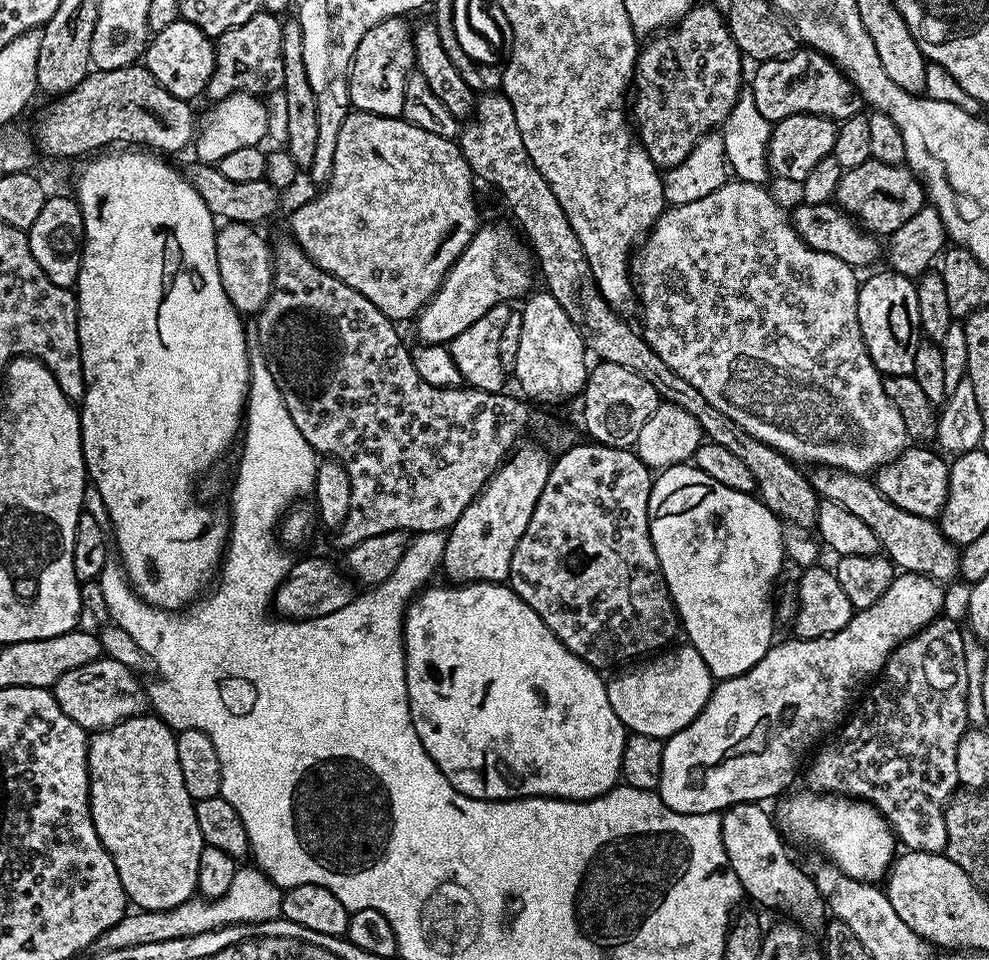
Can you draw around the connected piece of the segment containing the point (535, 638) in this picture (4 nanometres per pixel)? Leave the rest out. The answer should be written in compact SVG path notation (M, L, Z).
M460 582L460 583L457 583L457 584L456 584L456 585L455 585L455 586L448 586L448 587L452 587L452 588L436 588L436 587L437 587L437 586L429 586L429 587L427 587L427 588L425 588L425 589L423 589L423 591L421 591L421 592L420 592L420 593L419 593L419 595L417 595L417 597L416 597L416 599L415 599L415 600L413 600L413 601L412 601L412 603L411 603L411 604L409 604L409 605L408 605L408 611L407 611L407 612L405 612L405 614L404 614L404 657L405 657L405 658L406 658L406 690L407 690L407 691L408 691L408 705L409 705L409 706L410 706L410 718L411 718L411 719L412 719L412 721L413 721L413 722L414 722L414 730L415 730L415 731L416 731L416 733L417 733L417 734L418 734L418 738L419 738L419 739L420 739L420 741L421 741L421 742L422 742L422 746L423 746L423 747L424 747L424 749L425 749L425 750L426 750L426 754L430 754L430 758L434 758L434 762L435 762L435 763L436 763L436 765L437 765L437 766L438 766L438 770L442 770L442 774L443 774L443 775L444 775L444 776L445 776L445 777L446 777L446 778L447 778L447 779L448 779L448 780L449 780L449 781L450 781L450 783L452 783L452 785L453 785L453 786L455 786L455 788L457 788L457 790L459 790L459 791L460 791L460 792L461 792L461 793L462 793L462 794L466 794L466 795L467 795L467 796L469 796L469 797L470 797L470 798L474 798L474 799L475 799L475 800L523 800L523 799L525 799L525 798L527 798L527 797L530 797L530 796L547 796L547 797L549 797L549 798L551 798L551 799L553 799L553 800L593 800L593 799L594 799L594 798L598 798L598 797L599 797L599 796L605 796L605 795L606 795L606 794L607 794L607 792L609 792L609 790L610 790L610 789L611 789L611 788L614 788L614 787L617 787L617 784L618 784L618 765L619 765L619 762L620 762L620 753L621 753L621 752L623 752L623 750L625 750L625 742L626 742L626 741L628 741L628 737L629 737L629 735L630 735L630 734L629 734L629 732L628 732L628 730L627 730L627 728L626 728L626 726L625 726L625 724L624 724L624 723L622 723L622 722L620 722L620 719L619 719L619 718L618 718L618 714L614 714L614 706L610 706L610 698L609 698L609 697L608 697L608 685L607 685L607 683L606 683L606 680L605 680L605 677L603 677L603 678L602 678L602 677L600 677L600 676L603 676L603 675L601 675L601 673L600 673L600 672L599 672L599 671L597 671L597 669L595 669L595 668L593 668L593 667L592 667L592 665L590 665L590 664L588 664L588 663L586 663L586 661L584 661L584 660L583 660L583 659L582 659L582 658L578 658L578 657L577 657L577 656L576 656L576 655L574 655L574 653L573 653L573 652L572 652L572 651L570 651L570 649L569 649L569 648L567 648L567 647L566 647L566 646L562 646L562 642L561 642L561 641L560 641L560 640L559 640L559 639L558 639L558 637L556 637L556 636L555 636L555 635L554 635L554 633L553 633L553 632L551 632L551 631L550 631L550 630L549 630L549 628L548 628L548 627L547 627L547 626L546 626L546 622L542 622L542 618L538 618L538 614L534 614L534 610L533 610L533 609L532 609L532 607L530 607L530 606L529 606L529 604L527 604L527 602L526 602L526 601L525 601L525 600L524 600L524 599L523 599L523 598L522 598L522 597L521 597L521 596L520 596L520 595L519 595L519 594L518 594L518 593L516 593L516 592L514 592L514 591L512 591L512 589L511 589L511 587L509 587L509 585L508 585L508 584L507 584L507 583L504 583L504 582L501 582L501 583L499 583L499 584L485 584L485 583L483 583L483 582Z

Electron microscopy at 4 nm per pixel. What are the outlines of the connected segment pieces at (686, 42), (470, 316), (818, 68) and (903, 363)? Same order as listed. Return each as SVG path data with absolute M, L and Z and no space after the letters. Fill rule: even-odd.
M697 3L681 20L667 30L653 35L645 44L648 45L645 48L643 45L636 57L630 116L634 121L635 139L657 168L667 170L682 163L696 144L713 130L719 129L730 110L734 110L734 102L740 99L742 91L740 83L743 80L745 83L746 80L745 61L742 59L740 47L730 34L725 13L708 4Z
M488 224L485 228L484 225L477 227L466 250L462 250L462 254L454 262L454 266L444 275L440 289L428 299L427 304L415 317L416 332L420 335L419 339L423 343L447 345L458 334L462 334L462 330L466 330L466 326L474 326L474 322L478 322L478 318L482 318L482 314L486 314L486 310L490 310L498 304L513 302L512 300L518 299L517 301L519 301L533 291L534 260L525 241L518 235L517 229L512 228L507 228L504 224Z
M807 46L801 47L794 54L790 54L781 60L765 60L755 65L756 73L751 73L750 91L758 111L762 118L770 121L778 121L782 118L790 118L794 114L814 114L815 116L828 116L837 122L850 118L862 111L862 101L859 92L852 84L852 80L835 62L828 56L816 52Z
M891 270L876 272L860 284L858 326L874 366L884 376L912 375L914 358L922 343L918 318L918 294L911 279Z

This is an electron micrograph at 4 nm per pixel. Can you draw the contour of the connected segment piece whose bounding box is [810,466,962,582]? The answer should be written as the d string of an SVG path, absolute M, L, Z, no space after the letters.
M816 466L811 469L810 479L817 496L846 506L850 514L862 518L862 522L866 522L866 526L874 530L874 538L878 538L883 555L887 556L897 569L929 576L931 580L941 582L961 575L961 549L951 544L946 534L942 534L939 523L936 520L918 518L918 514L910 514L894 506L894 502L882 495L867 475L847 472L841 468Z

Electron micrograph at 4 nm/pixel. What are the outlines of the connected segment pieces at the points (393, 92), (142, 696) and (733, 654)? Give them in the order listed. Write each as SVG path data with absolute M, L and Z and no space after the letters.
M391 16L378 22L378 26L369 30L366 38L358 42L352 70L348 74L348 97L355 111L403 117L404 87L416 62L412 28L408 22L407 19Z
M101 658L86 666L78 666L78 670L68 670L50 691L58 706L62 706L66 718L74 718L74 722L86 730L99 730L145 715L149 707L148 693L140 682L141 677L120 662Z
M685 462L675 468L665 468L652 481L652 501L648 503L648 514L651 517L652 541L654 550L658 554L660 569L668 582L668 592L672 596L672 603L676 605L676 615L682 625L682 632L688 635L687 643L702 654L706 666L712 671L717 681L729 680L731 676L746 674L748 668L754 667L757 660L764 657L764 653L772 647L772 627L778 624L774 611L774 596L772 600L772 583L780 576L780 567L786 564L784 552L784 534L781 528L781 519L773 516L769 508L764 507L763 500L750 498L747 492L732 492L730 486L722 486L722 482L714 482L702 470L698 470L691 463Z

